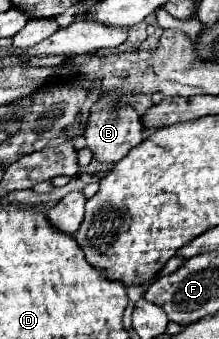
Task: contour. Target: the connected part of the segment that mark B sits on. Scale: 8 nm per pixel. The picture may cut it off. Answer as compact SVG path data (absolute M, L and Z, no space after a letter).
M97 101L91 105L91 113L85 123L83 135L85 135L87 147L93 151L95 159L101 161L103 165L111 167L117 161L121 161L127 155L127 151L131 151L133 147L137 147L143 141L143 125L141 125L139 113L131 105Z

